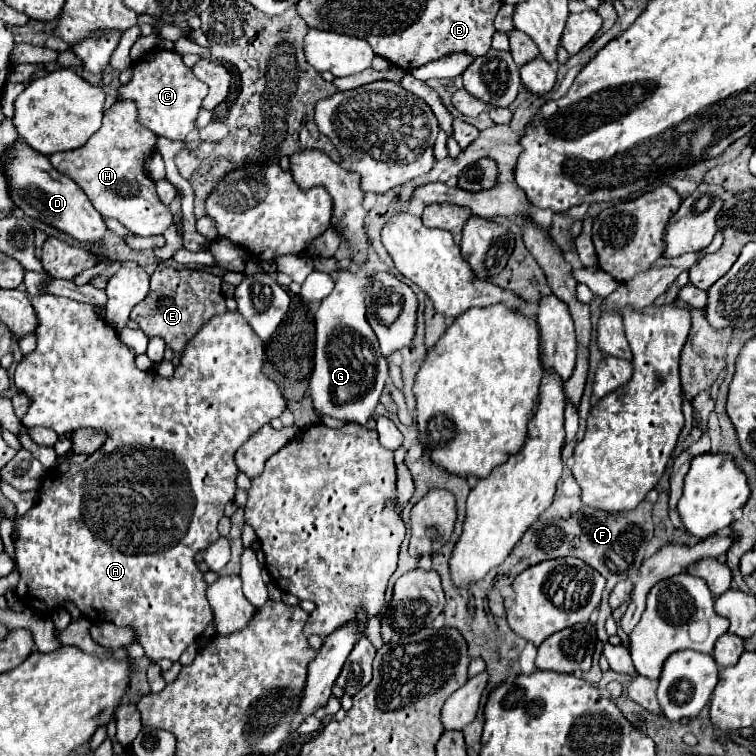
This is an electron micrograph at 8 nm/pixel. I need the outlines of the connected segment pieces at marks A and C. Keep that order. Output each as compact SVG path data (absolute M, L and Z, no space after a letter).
M43 294L39 298L31 300L37 318L39 318L39 328L35 332L37 336L37 350L29 356L25 356L15 370L15 384L17 388L21 388L21 392L25 392L33 404L29 406L27 414L21 418L21 424L25 428L33 428L33 426L47 426L53 429L59 436L66 434L68 431L74 431L83 427L92 427L95 430L105 430L109 440L91 456L87 458L83 464L59 464L47 470L43 484L39 488L39 502L23 516L13 520L13 544L15 544L15 560L19 566L19 584L15 588L15 594L19 596L19 600L33 608L35 612L43 612L43 614L51 614L57 608L63 608L65 602L75 604L81 614L89 620L89 622L113 622L115 626L133 626L137 630L139 640L143 642L143 648L147 650L147 654L153 656L167 656L167 658L175 658L181 656L181 652L193 642L197 640L205 626L213 620L213 610L207 602L207 584L203 580L203 574L197 570L197 564L193 562L195 554L203 548L207 548L209 544L213 544L215 540L219 540L219 530L217 530L217 522L223 516L223 508L227 502L233 500L235 494L235 476L237 476L237 464L233 460L237 448L249 438L253 436L263 424L267 424L269 420L277 418L285 408L287 402L279 390L279 386L269 380L263 374L263 342L257 338L257 334L253 332L253 328L243 320L243 316L239 312L225 312L221 316L211 318L197 334L195 338L189 342L189 346L185 348L183 356L181 356L181 364L175 368L173 378L163 378L157 372L141 372L135 368L133 360L135 360L135 352L131 348L127 348L119 334L113 330L113 326L105 324L95 308L91 304L81 304L63 296L53 296L53 294Z
M153 48L149 54L145 54L145 58L133 64L131 80L119 88L117 98L135 102L141 126L149 128L153 134L169 140L185 140L187 134L195 130L195 118L207 92L209 88L195 78L191 68L183 64L177 52Z

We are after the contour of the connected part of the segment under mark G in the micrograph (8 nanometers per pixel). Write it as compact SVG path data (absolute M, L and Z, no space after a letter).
M315 258L314 267L325 274L337 272L337 280L335 290L321 300L315 312L315 368L309 380L313 408L345 422L365 424L375 412L389 378L389 368L377 346L377 336L365 318L363 292L373 286L373 276L341 270L335 258Z

